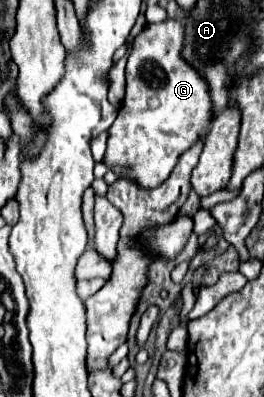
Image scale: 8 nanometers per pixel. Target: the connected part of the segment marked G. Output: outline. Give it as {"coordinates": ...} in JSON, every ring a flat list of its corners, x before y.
{"coordinates":[[167,18,163,22,147,24,133,40,133,48,127,58,127,68,125,68,127,94,119,108,117,120,107,130,109,138,107,138,107,150,103,162,119,178,133,180,135,184,139,184,139,188,159,186,171,174,179,154,191,148,197,138,205,136,207,126,213,118,205,80,191,66,187,66,187,62,179,56,181,46,183,46,183,26,181,22]]}

